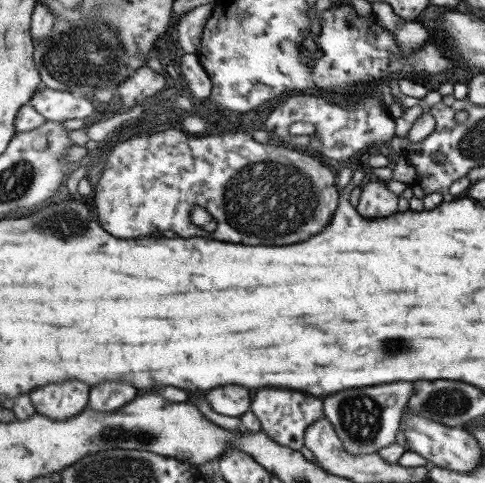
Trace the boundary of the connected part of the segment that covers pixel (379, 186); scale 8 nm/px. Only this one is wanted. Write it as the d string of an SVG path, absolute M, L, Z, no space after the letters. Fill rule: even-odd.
M370 182L364 186L359 196L360 204L356 208L360 208L360 212L364 212L364 216L368 218L380 218L380 216L390 216L398 210L398 195L390 191L385 182Z

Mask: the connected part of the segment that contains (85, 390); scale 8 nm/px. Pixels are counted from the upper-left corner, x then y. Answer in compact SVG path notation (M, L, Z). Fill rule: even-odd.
M82 380L48 384L36 388L33 401L38 413L46 413L52 419L68 420L89 408L90 390L92 386Z

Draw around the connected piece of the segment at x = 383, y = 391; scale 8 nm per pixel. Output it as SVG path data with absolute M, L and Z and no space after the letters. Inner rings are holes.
M390 382L390 384L378 384L378 386L366 386L366 388L350 388L324 397L324 409L326 418L333 424L334 430L342 443L344 450L353 455L369 455L382 451L382 448L397 440L397 432L401 430L401 416L410 396L414 392L412 382Z

